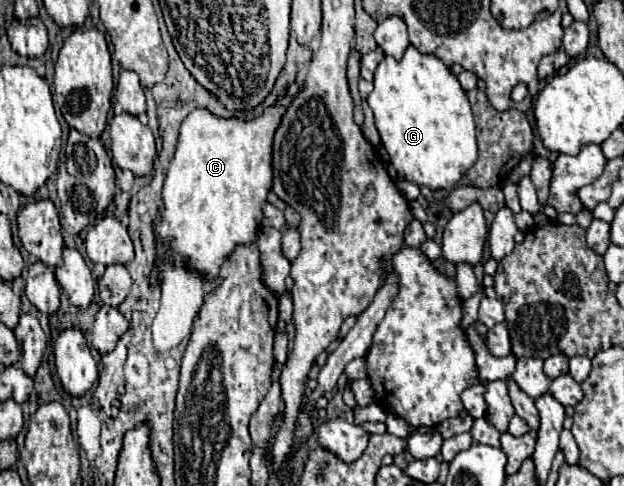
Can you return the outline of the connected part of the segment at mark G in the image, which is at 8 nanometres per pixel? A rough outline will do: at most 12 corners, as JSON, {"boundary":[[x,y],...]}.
{"boundary":[[412,45],[368,105],[394,169],[450,191],[476,163],[466,91]]}

